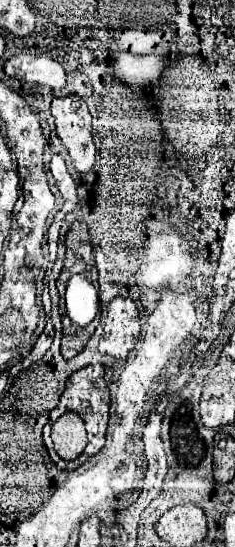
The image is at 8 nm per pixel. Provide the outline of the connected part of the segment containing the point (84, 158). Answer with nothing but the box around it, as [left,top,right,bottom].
[51,94,97,172]

